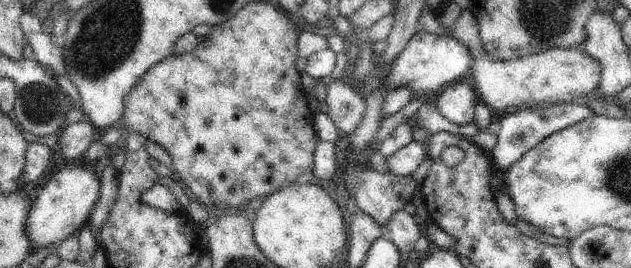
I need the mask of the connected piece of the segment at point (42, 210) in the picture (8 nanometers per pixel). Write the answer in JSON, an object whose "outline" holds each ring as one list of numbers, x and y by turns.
{"outline":[[68,164,52,177,40,190,41,193,30,206,30,213,24,222,24,237,30,243,30,252,39,252,51,244,58,246,68,236,76,234,87,221,99,200,99,177,89,166]]}

